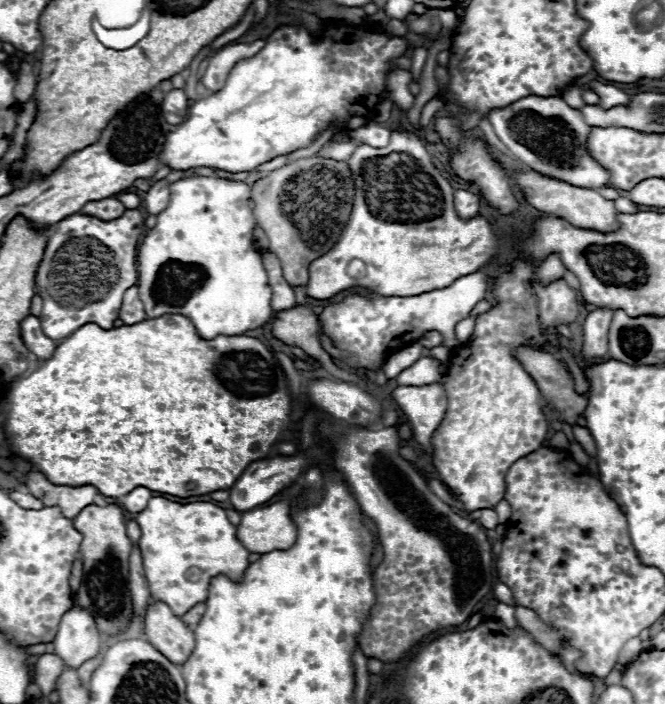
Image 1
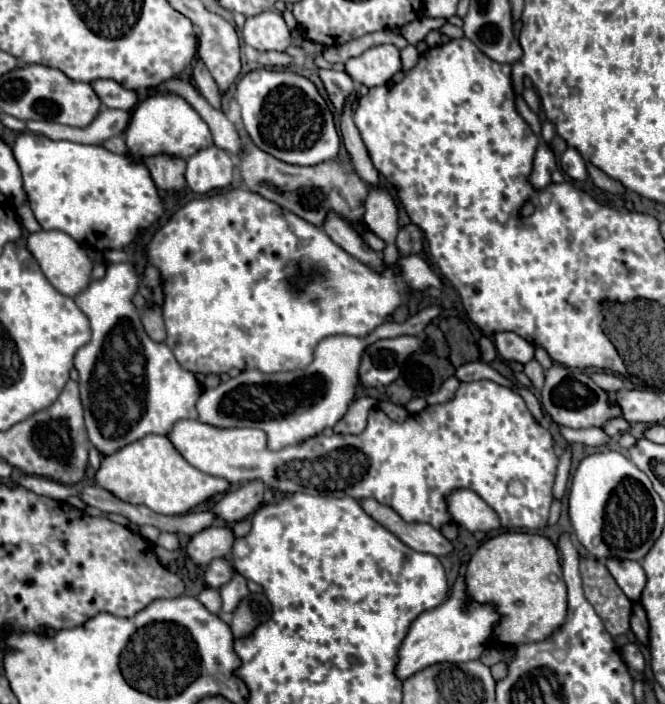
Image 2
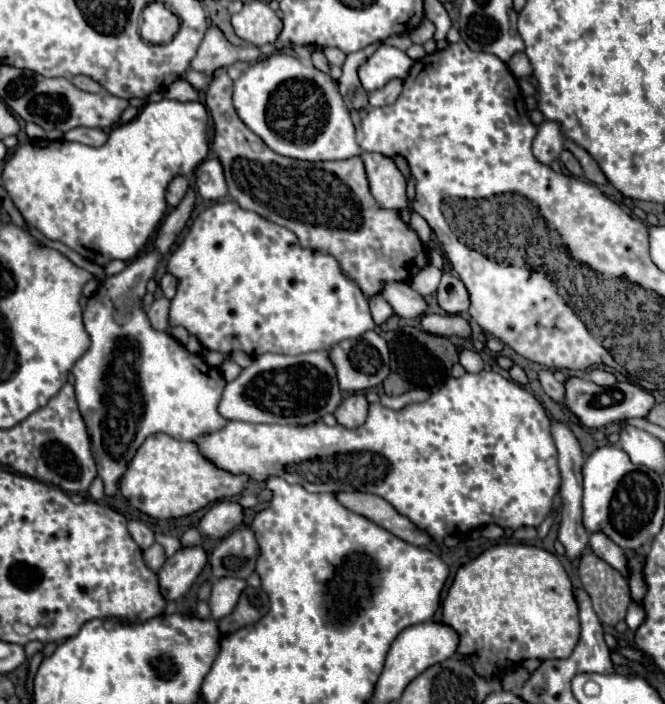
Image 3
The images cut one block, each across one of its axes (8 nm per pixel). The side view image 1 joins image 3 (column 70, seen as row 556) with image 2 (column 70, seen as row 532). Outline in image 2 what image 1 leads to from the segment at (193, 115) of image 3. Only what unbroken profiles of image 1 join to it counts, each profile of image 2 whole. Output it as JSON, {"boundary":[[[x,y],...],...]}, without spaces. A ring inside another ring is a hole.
{"boundary":[[[156,92],[132,112],[132,120],[126,128],[126,154],[112,154],[92,144],[54,142],[30,132],[16,138],[12,152],[22,172],[28,204],[42,230],[62,230],[78,244],[100,252],[100,248],[126,248],[140,230],[150,228],[164,214],[158,188],[146,164],[142,164],[146,158],[168,154],[188,160],[196,150],[212,144],[208,124],[184,98],[172,92]]]}

